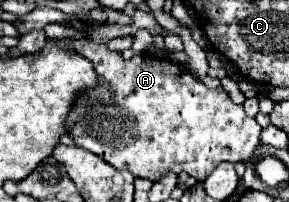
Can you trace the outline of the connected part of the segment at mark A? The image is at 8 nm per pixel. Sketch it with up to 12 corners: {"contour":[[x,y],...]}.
{"contour":[[59,40],[107,80],[77,146],[153,182],[249,160],[261,126],[167,58]]}

